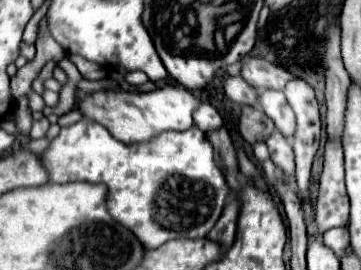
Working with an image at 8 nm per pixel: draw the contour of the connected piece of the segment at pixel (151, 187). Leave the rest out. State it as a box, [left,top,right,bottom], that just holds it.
[42,118,230,250]

